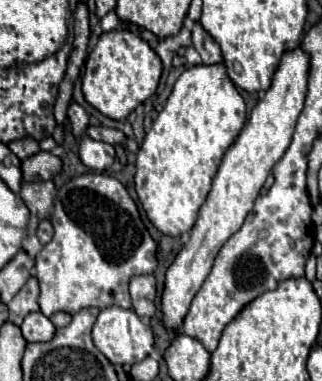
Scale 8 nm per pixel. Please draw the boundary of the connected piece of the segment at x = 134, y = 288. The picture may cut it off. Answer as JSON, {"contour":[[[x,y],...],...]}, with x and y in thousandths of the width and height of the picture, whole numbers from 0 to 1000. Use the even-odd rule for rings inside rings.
{"contour":[[[419,722],[401,738],[401,769],[413,816],[432,832],[469,832],[481,822],[481,727],[475,722]]]}

